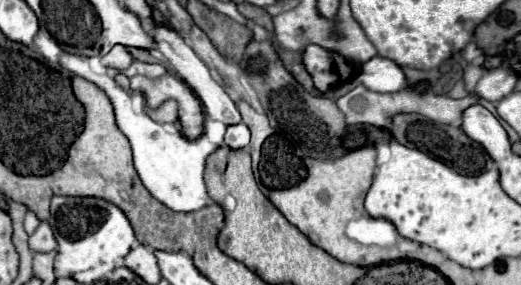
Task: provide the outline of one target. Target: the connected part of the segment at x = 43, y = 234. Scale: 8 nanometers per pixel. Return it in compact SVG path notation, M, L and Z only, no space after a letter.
M40 222L36 232L30 236L30 248L34 252L52 252L58 248L58 242L56 242L48 222Z

